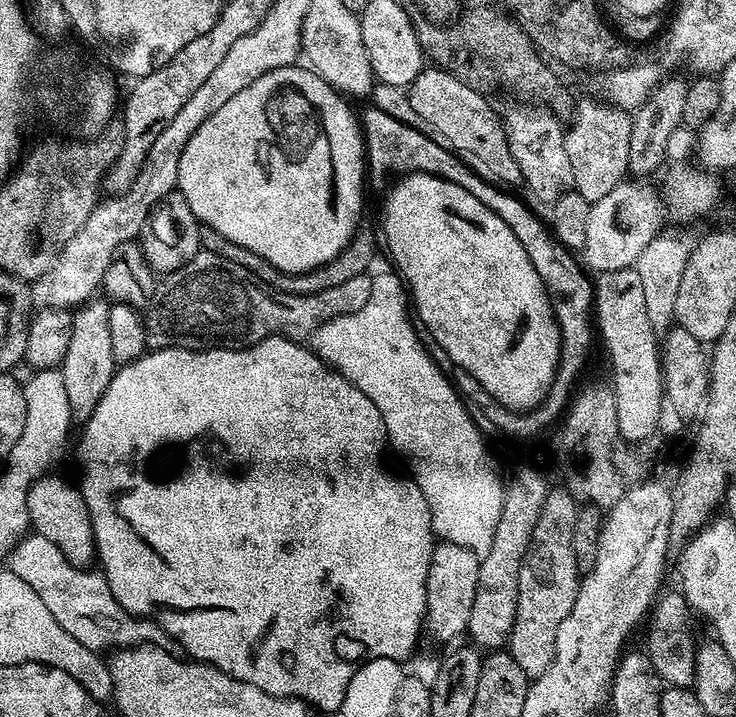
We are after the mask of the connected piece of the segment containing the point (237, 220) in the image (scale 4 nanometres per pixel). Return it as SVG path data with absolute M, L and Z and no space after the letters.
M295 63L282 69L270 70L254 79L245 89L230 98L217 113L210 114L206 121L181 150L181 161L178 162L178 178L176 187L190 202L190 210L197 220L206 228L213 228L222 238L230 238L238 246L246 246L253 257L265 260L277 268L277 273L291 274L293 272L309 272L315 268L329 264L330 261L350 243L356 235L360 224L360 211L364 208L364 180L366 184L366 157L364 154L364 134L360 131L360 121L357 113L336 89L330 87L311 67L298 68Z

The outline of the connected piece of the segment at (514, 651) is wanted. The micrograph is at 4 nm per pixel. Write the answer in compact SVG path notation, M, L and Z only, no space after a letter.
M549 491L546 502L542 506L542 514L534 526L534 534L530 534L530 546L526 550L518 574L518 610L506 645L507 652L512 655L514 662L518 662L518 666L522 666L522 670L529 678L541 676L546 674L546 670L550 670L550 662L554 662L554 642L558 642L558 626L562 626L566 614L570 614L578 598L582 579L582 568L574 554L574 522L578 504L567 491L559 491Z

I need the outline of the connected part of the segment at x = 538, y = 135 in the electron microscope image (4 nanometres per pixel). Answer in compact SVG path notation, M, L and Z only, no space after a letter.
M524 102L513 103L502 119L507 144L518 163L521 179L529 190L545 204L551 204L573 189L573 170L567 157L563 123L543 107L532 108Z

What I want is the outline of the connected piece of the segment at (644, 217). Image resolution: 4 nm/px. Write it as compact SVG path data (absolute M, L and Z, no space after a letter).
M629 179L623 184L614 186L614 190L606 194L606 198L598 198L598 202L592 205L590 222L586 225L582 260L593 273L633 267L642 250L662 232L660 223L666 220L664 201L657 185L655 188L648 183L652 182Z

